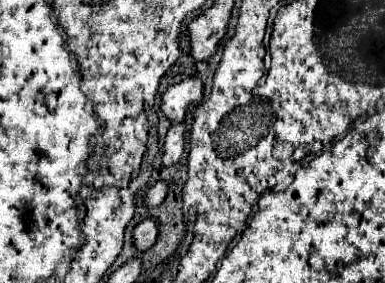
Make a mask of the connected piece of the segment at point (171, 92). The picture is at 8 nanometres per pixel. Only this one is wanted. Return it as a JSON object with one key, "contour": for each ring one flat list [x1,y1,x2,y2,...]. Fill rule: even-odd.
{"contour":[[187,78,169,86,161,96,161,110,173,122,183,122,185,108,197,104,203,98,203,82,199,78]]}

